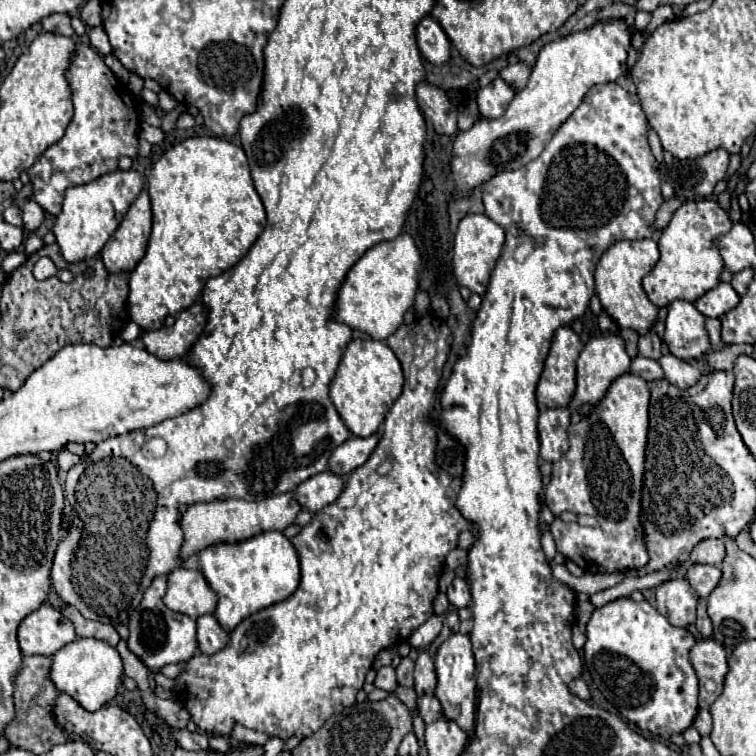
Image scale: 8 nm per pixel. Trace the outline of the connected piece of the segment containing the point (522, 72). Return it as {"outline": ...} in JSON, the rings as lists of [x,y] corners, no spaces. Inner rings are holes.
{"outline":[[[522,61],[514,63],[514,65],[508,65],[500,71],[500,77],[504,77],[504,81],[508,81],[516,91],[520,91],[522,87],[526,87],[528,83],[528,77],[530,77],[530,67]]]}

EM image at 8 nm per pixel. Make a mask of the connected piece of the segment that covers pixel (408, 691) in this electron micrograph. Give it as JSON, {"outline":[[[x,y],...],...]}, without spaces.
{"outline":[[[398,685],[398,687],[394,689],[394,693],[398,695],[398,699],[400,699],[404,705],[410,707],[410,711],[416,709],[416,705],[418,705],[418,697],[416,697],[416,693],[414,693],[412,687],[402,687],[402,685]]]}

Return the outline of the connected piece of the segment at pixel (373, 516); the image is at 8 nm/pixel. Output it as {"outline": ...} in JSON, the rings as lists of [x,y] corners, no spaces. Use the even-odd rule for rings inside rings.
{"outline":[[[424,315],[410,325],[400,325],[400,329],[388,337],[388,347],[402,363],[406,379],[404,391],[386,415],[382,437],[370,459],[348,475],[340,497],[318,511],[312,521],[290,539],[300,559],[298,589],[288,599],[244,619],[230,631],[228,645],[218,653],[196,653],[176,677],[176,695],[186,701],[184,707],[190,711],[200,731],[230,735],[234,723],[240,723],[264,731],[270,737],[288,739],[296,735],[304,739],[316,733],[332,713],[354,705],[356,693],[362,689],[364,677],[382,649],[398,645],[434,615],[432,601],[438,595],[438,569],[442,573],[446,553],[458,547],[458,535],[466,529],[474,529],[472,521],[462,517],[456,507],[462,477],[452,477],[436,465],[438,437],[432,409],[450,345],[452,331],[448,331],[444,321],[432,315]],[[432,347],[436,353],[428,357],[426,351]],[[384,461],[390,461],[392,469],[380,475],[378,467]]]}

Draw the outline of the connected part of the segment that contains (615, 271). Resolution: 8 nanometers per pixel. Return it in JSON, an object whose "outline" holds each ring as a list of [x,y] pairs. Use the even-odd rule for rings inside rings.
{"outline":[[[652,239],[642,241],[618,241],[614,243],[596,265],[596,293],[604,311],[622,327],[634,329],[638,335],[646,335],[658,321],[658,307],[646,297],[642,279],[652,271],[658,261],[658,245]]]}

